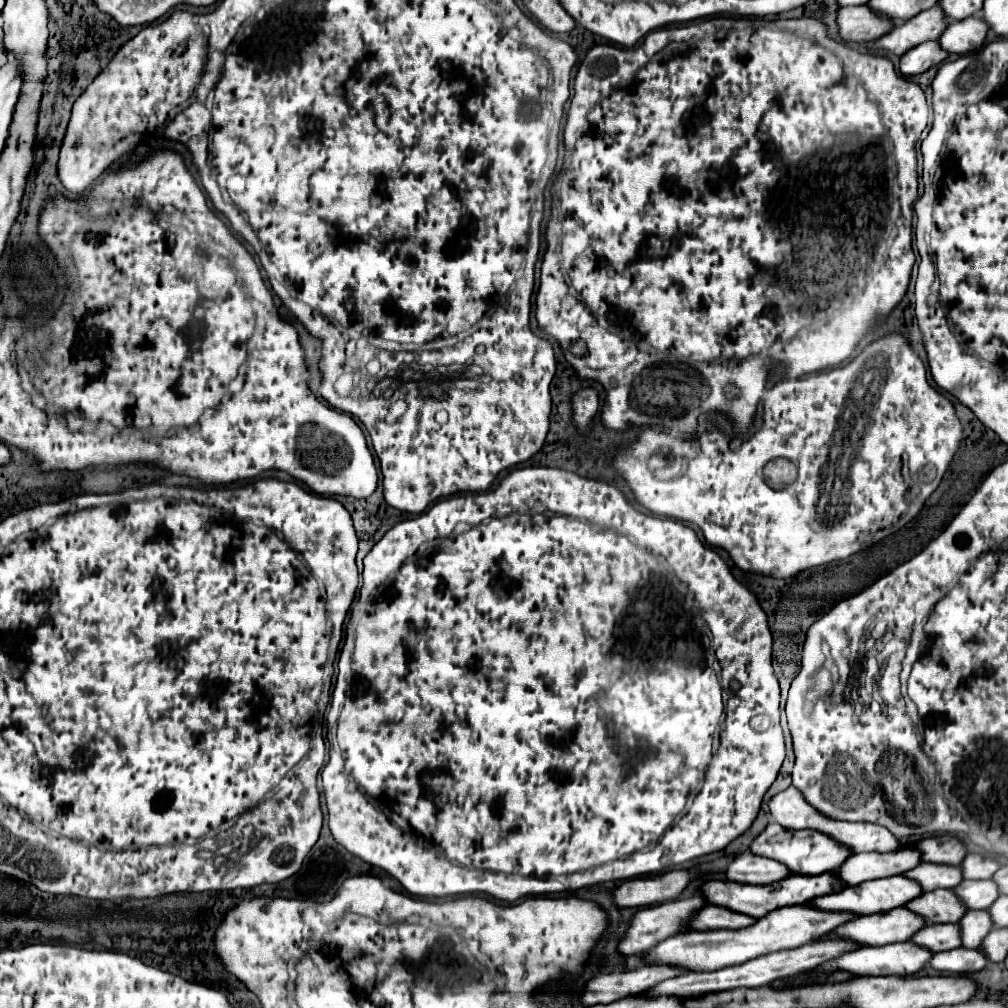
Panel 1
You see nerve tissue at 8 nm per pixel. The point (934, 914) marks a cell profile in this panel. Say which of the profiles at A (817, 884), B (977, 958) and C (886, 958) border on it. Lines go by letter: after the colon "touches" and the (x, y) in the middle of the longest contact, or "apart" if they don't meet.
A: apart
B: apart
C: apart

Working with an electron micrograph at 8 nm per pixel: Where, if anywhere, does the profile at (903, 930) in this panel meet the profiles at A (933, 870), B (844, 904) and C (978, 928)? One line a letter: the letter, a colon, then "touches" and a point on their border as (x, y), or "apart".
A: apart
B: touches (882, 911)
C: apart

